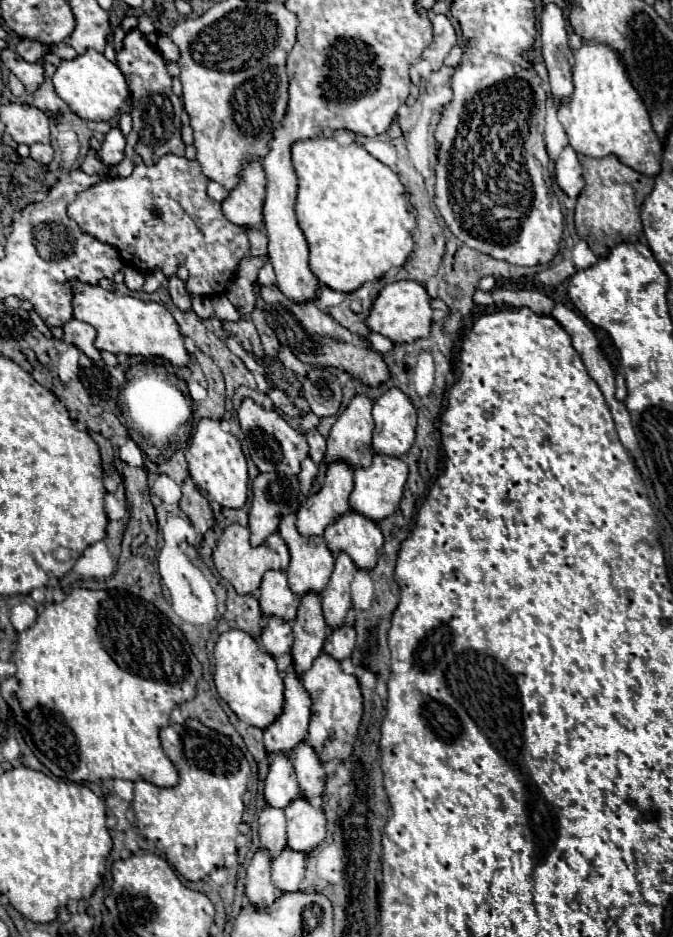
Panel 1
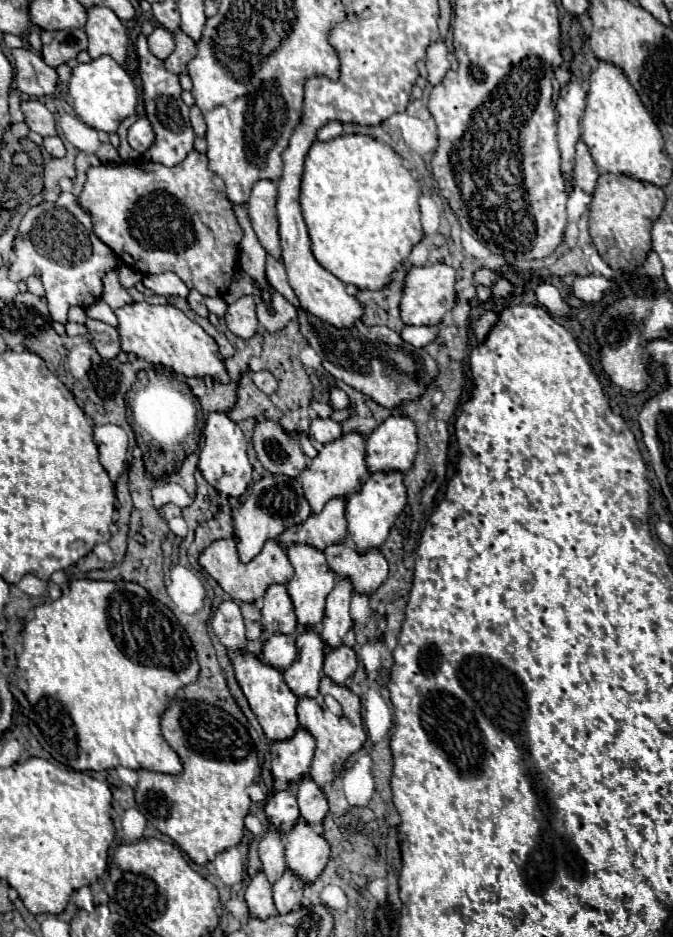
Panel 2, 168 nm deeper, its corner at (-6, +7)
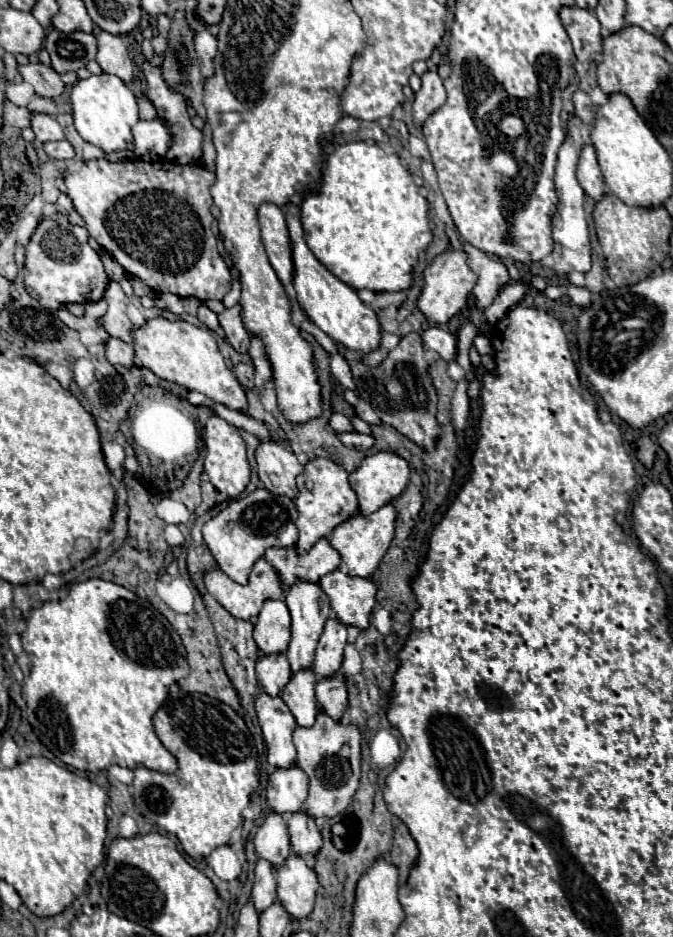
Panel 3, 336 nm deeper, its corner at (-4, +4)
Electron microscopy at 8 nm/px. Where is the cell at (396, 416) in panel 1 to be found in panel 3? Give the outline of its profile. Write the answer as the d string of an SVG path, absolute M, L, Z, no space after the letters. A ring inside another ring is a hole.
M378 451L374 455L364 457L360 467L350 473L350 485L354 485L354 491L358 493L362 513L372 513L380 509L384 503L398 497L398 493L406 489L408 477L410 477L410 465L404 457L400 457L396 451Z

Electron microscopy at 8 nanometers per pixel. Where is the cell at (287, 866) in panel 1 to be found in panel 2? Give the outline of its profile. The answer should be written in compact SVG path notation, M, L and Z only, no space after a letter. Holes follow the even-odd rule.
M286 870L284 876L272 886L272 898L274 898L276 912L288 914L288 910L296 910L296 906L300 906L302 888L304 884Z

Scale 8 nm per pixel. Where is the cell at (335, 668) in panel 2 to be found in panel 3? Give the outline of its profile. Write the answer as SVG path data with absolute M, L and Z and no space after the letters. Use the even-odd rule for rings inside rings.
M338 675L324 677L316 683L316 699L318 707L324 709L330 717L340 719L346 705L348 705L348 693L346 693L346 681Z

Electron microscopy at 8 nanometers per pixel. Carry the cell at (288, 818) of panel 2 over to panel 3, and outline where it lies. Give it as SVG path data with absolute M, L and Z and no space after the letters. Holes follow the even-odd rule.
M272 811L264 819L254 837L254 847L258 857L266 857L266 861L270 861L274 867L282 865L282 861L292 853L288 825L282 813Z

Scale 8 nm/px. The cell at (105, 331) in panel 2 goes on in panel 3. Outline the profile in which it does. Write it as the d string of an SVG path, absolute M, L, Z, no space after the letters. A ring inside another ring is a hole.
M110 337L106 341L106 359L112 363L112 365L124 365L124 367L132 367L134 365L134 347L122 339L116 339L116 337Z

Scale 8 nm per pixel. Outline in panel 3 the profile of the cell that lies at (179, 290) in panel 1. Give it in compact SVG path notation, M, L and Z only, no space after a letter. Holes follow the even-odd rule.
M202 305L200 309L198 309L198 315L196 315L208 329L212 329L212 331L216 331L220 325L218 325L218 319L216 319L216 313L212 313L206 305Z

